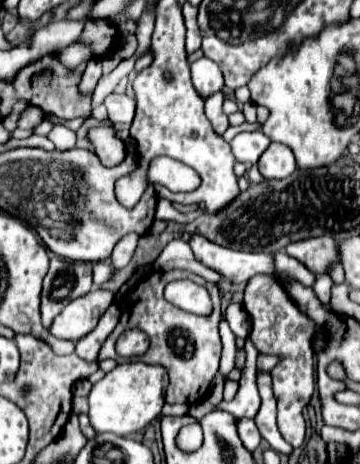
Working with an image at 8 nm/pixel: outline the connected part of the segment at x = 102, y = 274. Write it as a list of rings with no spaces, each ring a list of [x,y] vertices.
[[[100,261],[94,263],[94,285],[100,287],[102,283],[106,283],[112,277],[112,267],[108,261]]]

